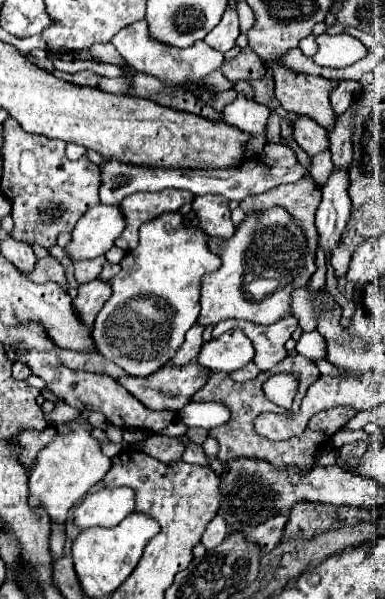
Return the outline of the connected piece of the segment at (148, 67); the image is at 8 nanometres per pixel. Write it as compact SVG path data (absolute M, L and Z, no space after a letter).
M145 19L143 21L137 21L137 23L129 25L129 27L123 27L111 39L111 43L115 45L115 49L121 53L121 57L135 71L145 73L145 75L153 75L153 77L157 77L163 83L173 85L173 87L181 87L183 83L195 83L199 77L211 73L213 69L219 69L221 63L223 63L223 53L213 51L213 47L209 47L203 41L197 41L195 45L185 47L185 49L181 49L181 47L169 47L169 45L163 45L161 41L155 41L149 35L149 29L147 29Z

